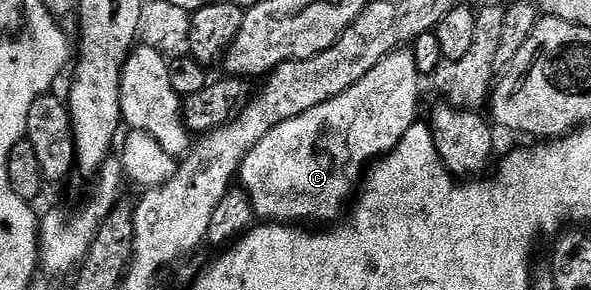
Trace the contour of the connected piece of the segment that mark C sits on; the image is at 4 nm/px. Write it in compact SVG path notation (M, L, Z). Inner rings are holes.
M402 47L381 59L375 68L341 95L272 129L248 153L239 172L239 183L241 181L252 212L268 222L319 221L321 225L336 222L347 199L358 188L365 168L391 152L418 122L419 82L421 76L414 50Z

